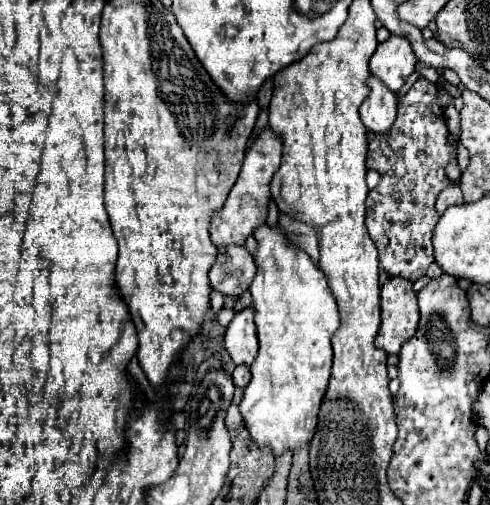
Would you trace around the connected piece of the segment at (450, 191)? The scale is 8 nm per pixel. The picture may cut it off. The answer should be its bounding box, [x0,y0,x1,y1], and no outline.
[436,184,464,214]

